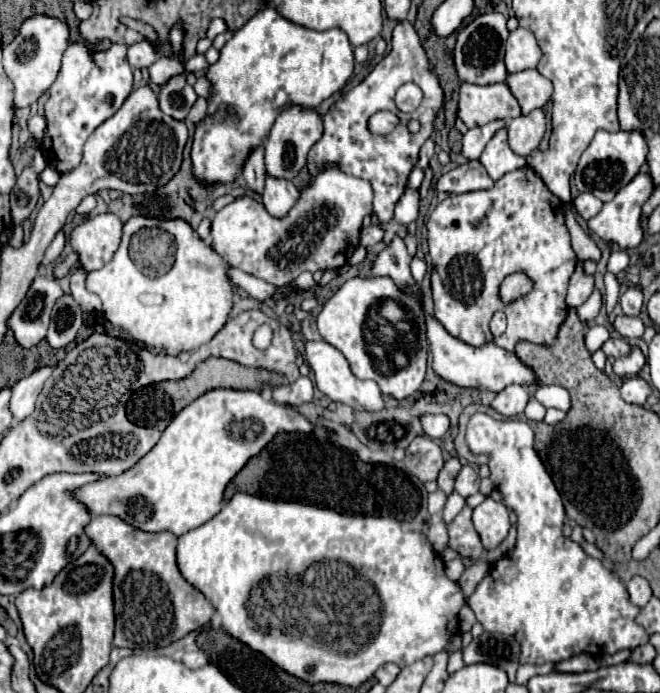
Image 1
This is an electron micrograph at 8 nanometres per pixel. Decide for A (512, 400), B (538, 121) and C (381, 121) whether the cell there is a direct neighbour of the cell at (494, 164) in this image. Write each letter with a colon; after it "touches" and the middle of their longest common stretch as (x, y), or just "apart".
A: apart
B: touches (510, 146)
C: apart

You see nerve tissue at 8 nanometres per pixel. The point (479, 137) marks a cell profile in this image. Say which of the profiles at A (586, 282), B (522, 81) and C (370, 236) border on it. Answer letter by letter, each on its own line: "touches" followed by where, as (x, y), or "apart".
A: apart
B: apart
C: apart

